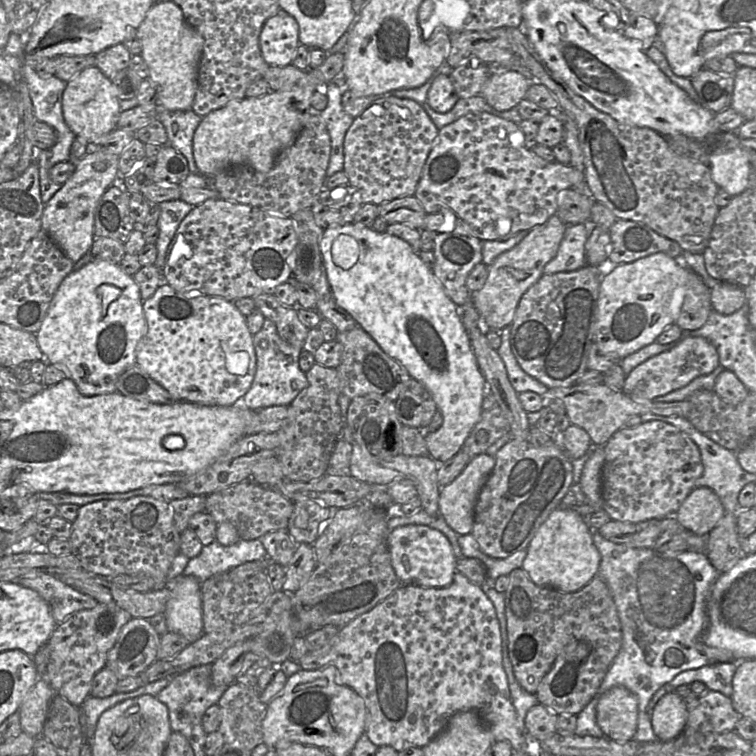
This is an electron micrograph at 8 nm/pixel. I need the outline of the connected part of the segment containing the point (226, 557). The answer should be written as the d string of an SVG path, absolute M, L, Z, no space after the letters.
M259 539L239 540L230 546L223 546L214 540L210 545L203 546L198 556L189 560L183 575L194 576L203 583L214 575L265 558L267 552Z

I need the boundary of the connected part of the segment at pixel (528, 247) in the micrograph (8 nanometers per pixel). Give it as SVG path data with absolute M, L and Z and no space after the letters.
M553 215L546 223L528 231L519 244L487 265L489 275L485 285L470 296L485 329L500 332L512 324L522 296L544 275L544 268L556 256L566 228L567 225L557 215Z

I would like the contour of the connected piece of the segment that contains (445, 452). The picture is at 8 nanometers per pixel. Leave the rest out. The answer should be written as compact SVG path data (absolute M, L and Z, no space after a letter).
M353 223L342 226L331 226L324 229L320 240L320 251L322 255L323 267L326 272L327 280L331 287L333 296L338 306L347 311L358 326L363 328L387 353L391 358L398 361L409 373L411 378L415 378L425 386L425 389L432 395L438 410L442 413L443 423L437 431L426 432L425 440L428 454L438 463L448 461L453 458L462 448L474 426L482 416L482 402L484 397L490 393L490 386L487 384L473 352L469 333L465 329L460 315L458 306L449 298L439 280L434 275L432 268L428 267L419 257L412 247L401 238L388 234L386 232L376 232L371 227L357 226Z

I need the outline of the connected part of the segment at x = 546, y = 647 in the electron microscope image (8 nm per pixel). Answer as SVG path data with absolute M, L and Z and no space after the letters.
M522 568L514 569L509 574L505 591L505 614L508 656L517 682L530 694L536 694L541 680L569 643L589 643L607 666L612 664L621 648L617 609L607 584L597 574L582 589L569 593L538 586Z

